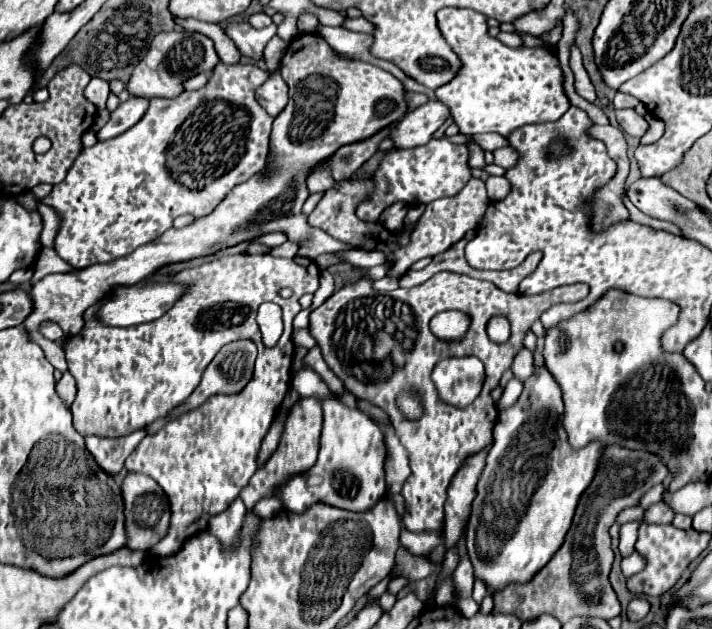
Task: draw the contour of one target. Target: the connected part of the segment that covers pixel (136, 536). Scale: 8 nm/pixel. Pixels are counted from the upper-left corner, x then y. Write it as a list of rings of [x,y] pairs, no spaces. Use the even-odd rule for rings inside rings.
[[[130,472],[124,478],[122,484],[122,496],[124,496],[124,516],[126,516],[126,532],[128,532],[128,548],[132,550],[150,550],[156,542],[162,540],[162,536],[166,536],[168,528],[170,528],[170,502],[166,492],[156,484],[156,480],[152,480],[146,474],[136,474]]]

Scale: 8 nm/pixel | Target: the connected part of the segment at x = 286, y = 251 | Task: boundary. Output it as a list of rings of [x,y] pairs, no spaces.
[[[286,241],[278,248],[272,248],[272,256],[284,256],[284,258],[294,258],[298,254],[299,245],[297,243]]]

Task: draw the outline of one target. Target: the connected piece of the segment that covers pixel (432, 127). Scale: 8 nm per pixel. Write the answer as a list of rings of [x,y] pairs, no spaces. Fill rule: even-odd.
[[[426,102],[408,112],[392,130],[390,138],[394,148],[418,148],[430,142],[432,134],[446,122],[448,106],[442,102]]]

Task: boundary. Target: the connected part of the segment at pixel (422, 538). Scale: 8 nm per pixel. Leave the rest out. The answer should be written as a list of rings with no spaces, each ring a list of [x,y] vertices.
[[[402,532],[400,534],[400,544],[416,556],[426,556],[436,544],[442,544],[444,536],[442,532],[436,534],[412,534],[412,532]]]

